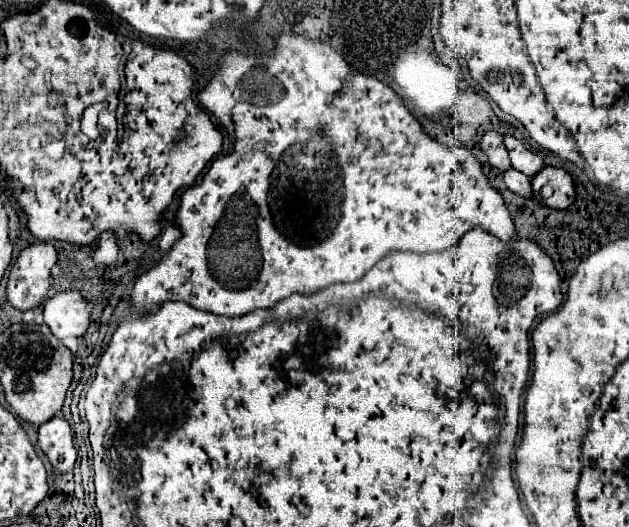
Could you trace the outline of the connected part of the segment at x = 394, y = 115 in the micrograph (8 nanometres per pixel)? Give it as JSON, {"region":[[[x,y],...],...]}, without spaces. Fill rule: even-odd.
{"region":[[[281,35],[279,41],[277,41],[275,51],[271,55],[227,53],[223,57],[221,69],[213,75],[211,83],[205,89],[201,89],[199,101],[201,101],[201,105],[205,109],[209,109],[217,120],[219,120],[221,126],[222,117],[231,113],[234,127],[233,132],[227,133],[231,142],[233,142],[233,151],[223,151],[223,156],[221,152],[213,159],[211,169],[205,173],[203,181],[197,183],[195,187],[189,187],[183,193],[181,207],[177,211],[177,225],[183,229],[183,237],[173,245],[173,249],[151,271],[147,271],[141,279],[137,279],[137,283],[133,287],[131,301],[135,305],[135,313],[139,313],[139,315],[143,315],[147,311],[155,311],[157,305],[163,303],[163,301],[185,301],[185,303],[189,303],[189,305],[193,305],[197,309],[205,309],[205,311],[211,311],[211,313],[217,313],[217,315],[237,317],[237,315],[249,313],[253,309],[269,309],[279,299],[289,297],[295,291],[297,293],[313,293],[313,291],[319,291],[319,289],[323,289],[323,287],[331,285],[331,283],[337,283],[337,281],[341,281],[341,283],[345,283],[345,281],[357,281],[359,277],[365,275],[365,271],[369,271],[377,261],[381,261],[393,249],[395,251],[417,251],[417,253],[443,251],[443,249],[455,245],[461,239],[461,235],[465,235],[469,229],[473,229],[477,225],[483,225],[491,235],[497,235],[499,239],[511,239],[511,237],[515,237],[515,225],[513,225],[513,221],[509,217],[507,205],[505,205],[503,197],[489,185],[487,177],[481,171],[481,163],[467,149],[463,149],[463,147],[455,147],[455,151],[453,151],[453,149],[447,149],[447,147],[439,145],[435,139],[431,139],[423,131],[423,127],[419,125],[419,121],[407,111],[407,107],[401,103],[401,99],[395,95],[393,89],[389,89],[387,85],[383,85],[375,77],[365,77],[365,75],[353,73],[351,67],[347,65],[347,61],[343,59],[343,55],[339,55],[339,51],[335,51],[333,47],[329,47],[329,45],[321,43],[321,41],[311,41],[311,39],[301,37],[301,35]],[[267,185],[269,185],[269,211],[271,211],[271,217],[273,217],[273,223],[275,225],[269,221],[269,211],[267,211]],[[335,217],[341,217],[341,223],[336,225],[337,233],[335,233],[335,237],[337,237],[337,241],[333,237],[331,237],[331,240],[326,238],[322,241],[304,244],[293,243],[290,240],[319,239],[319,233],[323,229],[327,229],[327,219],[335,219]]]}

